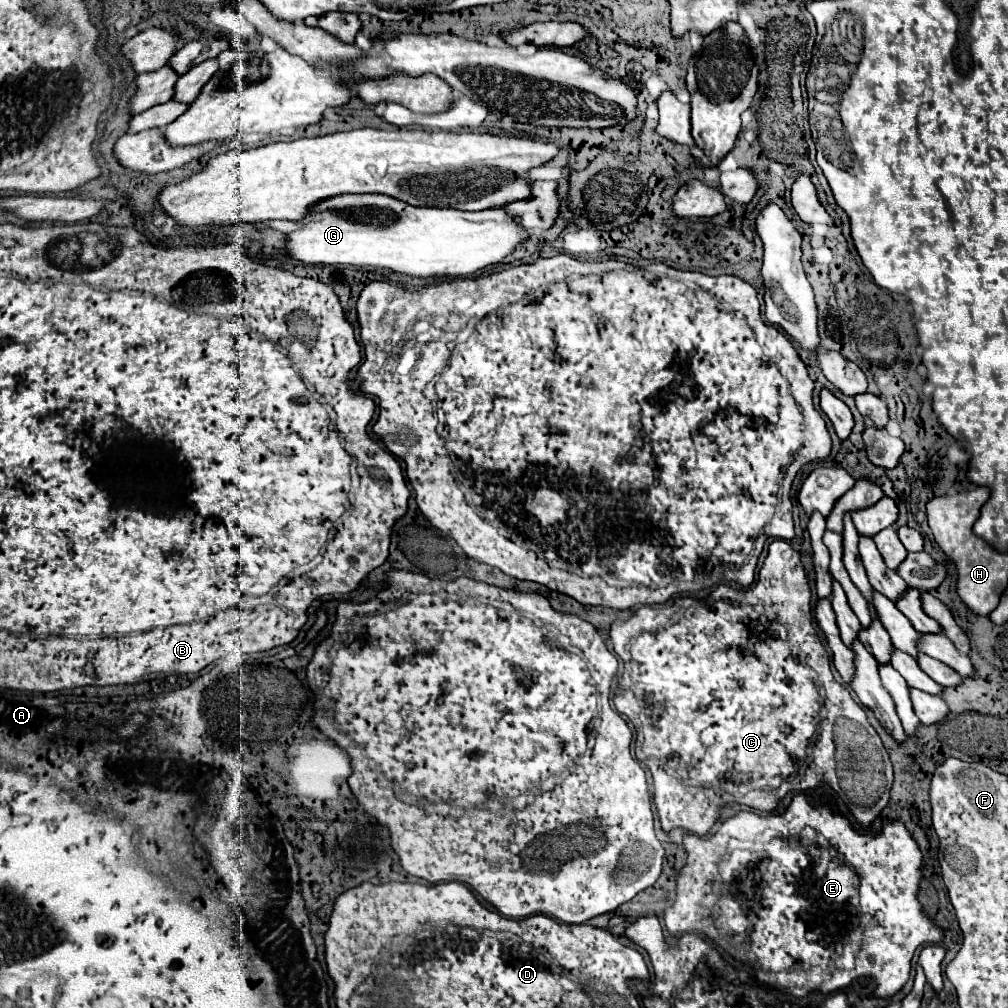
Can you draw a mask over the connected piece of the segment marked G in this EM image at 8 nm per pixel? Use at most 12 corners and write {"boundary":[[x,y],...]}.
{"boundary":[[314,205],[306,265],[466,277],[530,239],[508,211]]}

